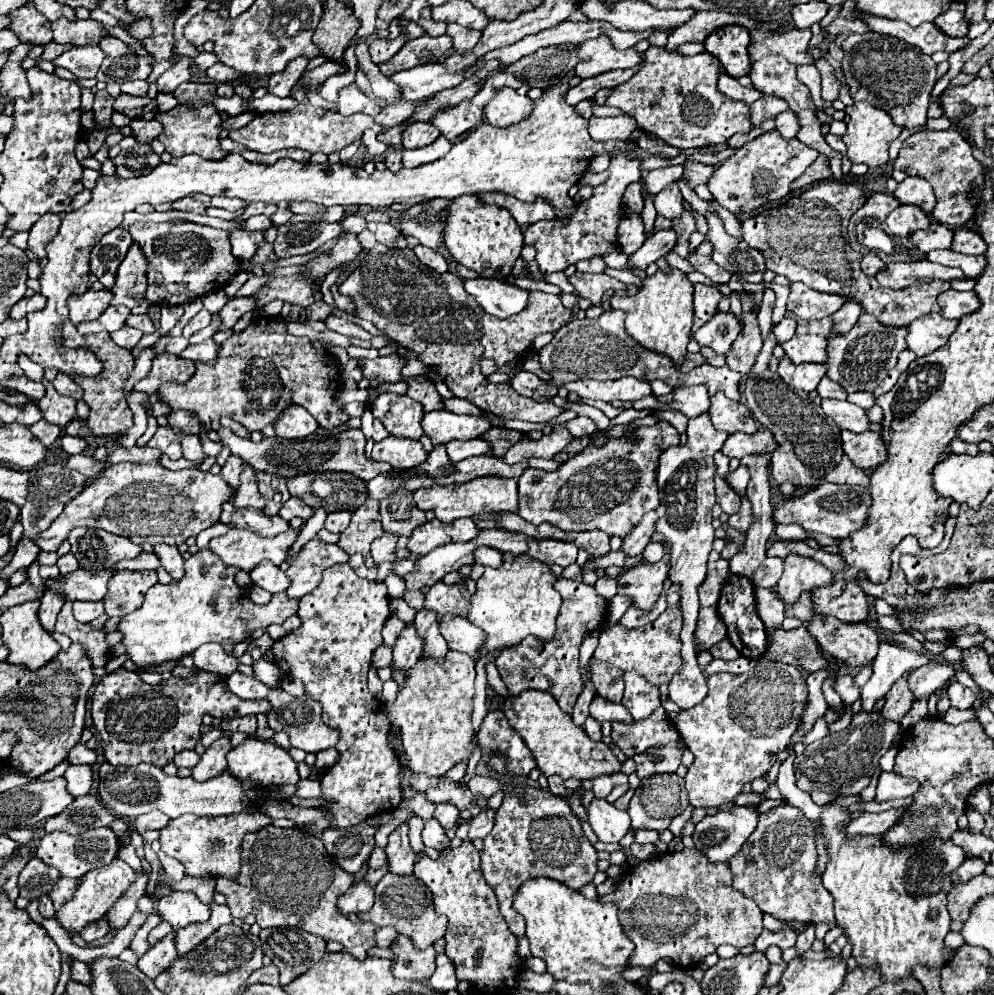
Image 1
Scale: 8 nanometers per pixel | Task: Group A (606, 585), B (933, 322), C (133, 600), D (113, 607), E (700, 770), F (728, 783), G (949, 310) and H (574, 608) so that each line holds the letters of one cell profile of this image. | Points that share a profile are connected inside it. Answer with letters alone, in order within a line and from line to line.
A
B
C D
E F
G
H

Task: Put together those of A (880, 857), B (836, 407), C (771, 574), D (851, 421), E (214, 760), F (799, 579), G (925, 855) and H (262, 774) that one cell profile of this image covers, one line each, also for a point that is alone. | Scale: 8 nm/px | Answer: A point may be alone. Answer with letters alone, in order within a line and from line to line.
A G
B D
C
E
F
H

